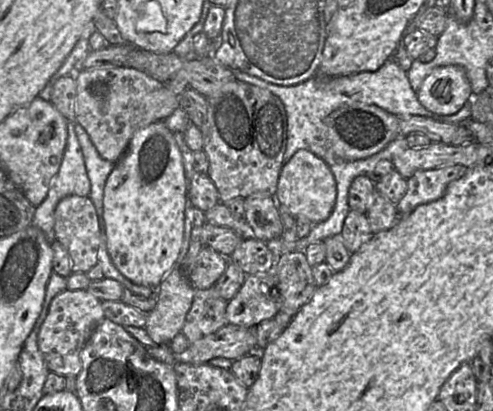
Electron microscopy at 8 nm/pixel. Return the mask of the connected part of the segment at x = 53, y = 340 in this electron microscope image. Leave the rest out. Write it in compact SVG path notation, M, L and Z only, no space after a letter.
M65 290L57 294L38 334L38 348L48 370L64 377L76 377L82 369L81 351L104 318L102 301L87 290Z

